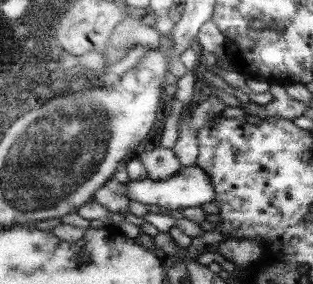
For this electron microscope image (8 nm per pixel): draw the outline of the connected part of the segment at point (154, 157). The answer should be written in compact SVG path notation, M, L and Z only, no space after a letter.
M160 146L154 147L151 151L138 150L133 158L142 163L147 178L152 181L166 180L178 173L181 167L172 149L164 149Z

